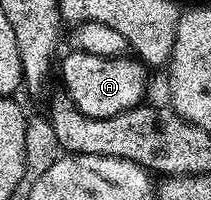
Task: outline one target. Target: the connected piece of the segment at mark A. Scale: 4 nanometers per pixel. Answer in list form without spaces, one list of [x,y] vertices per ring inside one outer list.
[[[69,50],[69,55],[59,60],[58,75],[64,78],[63,90],[74,106],[86,113],[86,117],[109,119],[118,113],[128,111],[132,107],[141,106],[145,102],[144,86],[148,83],[149,72],[145,64],[135,57],[107,59],[94,53]]]

